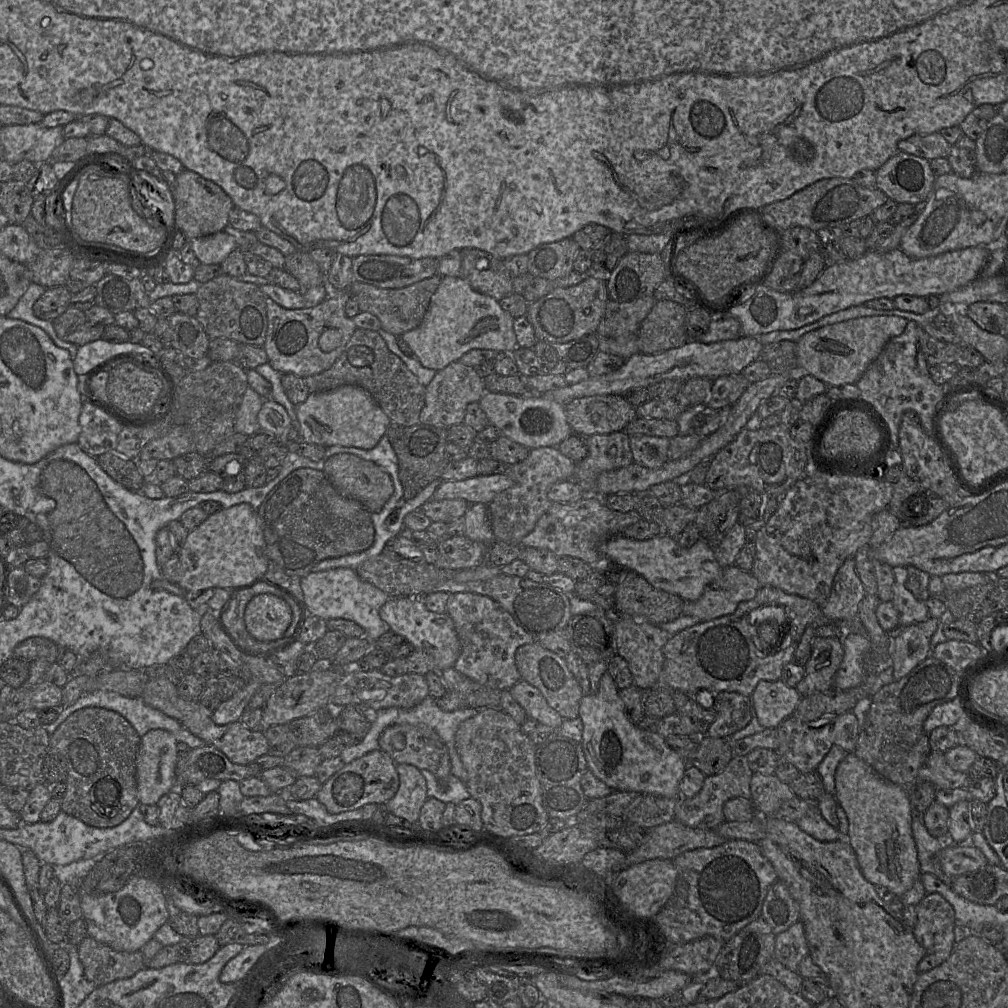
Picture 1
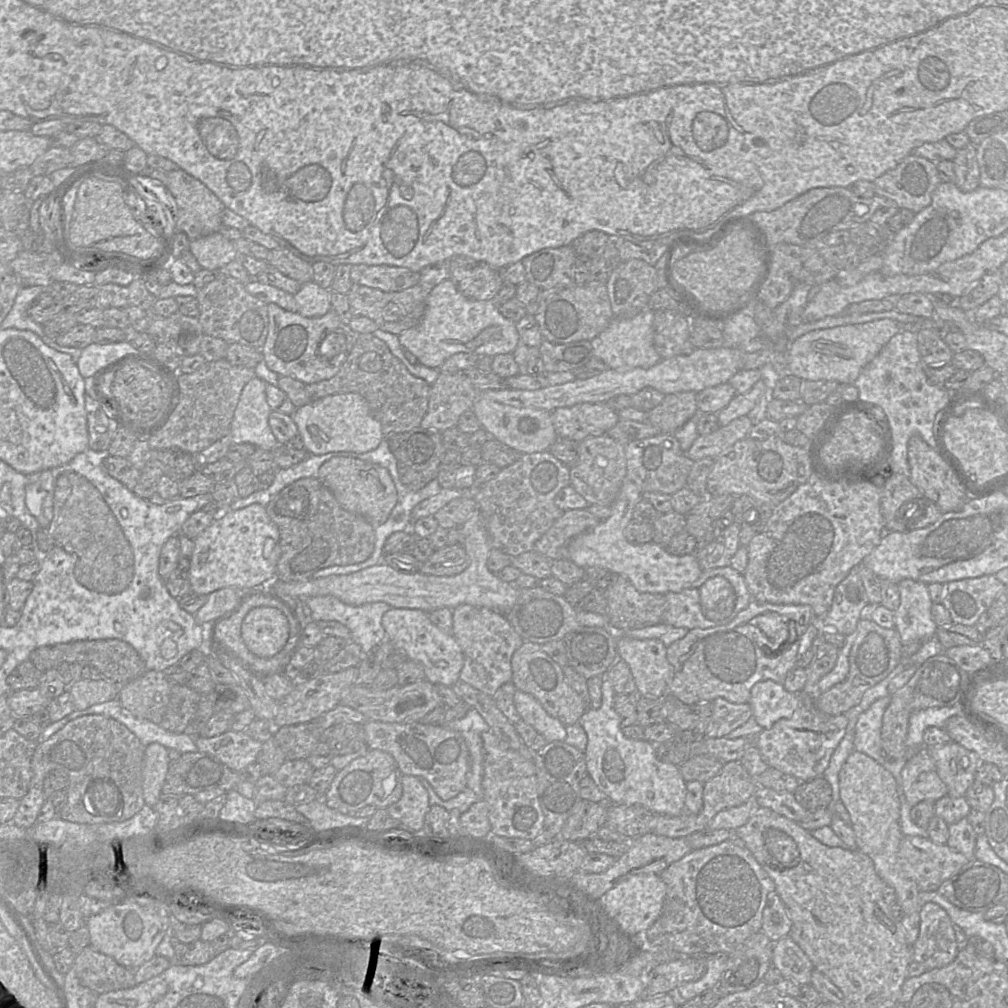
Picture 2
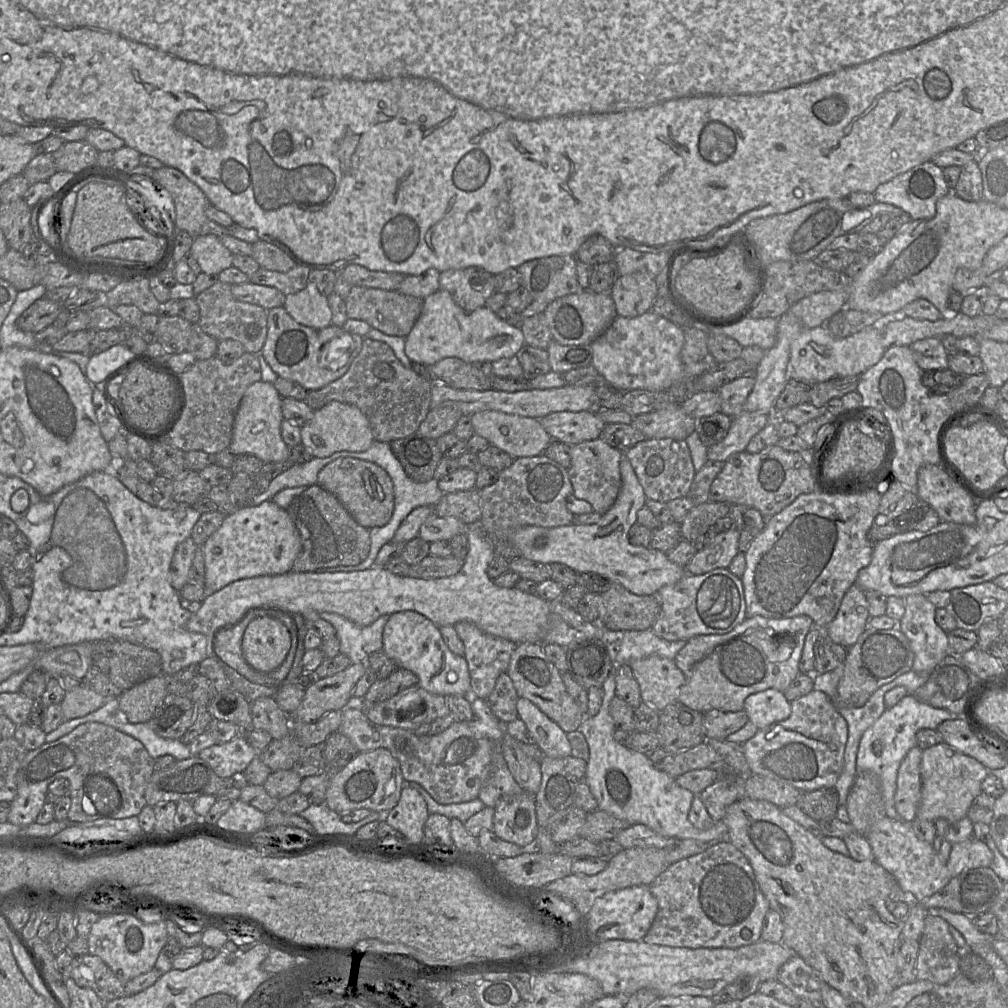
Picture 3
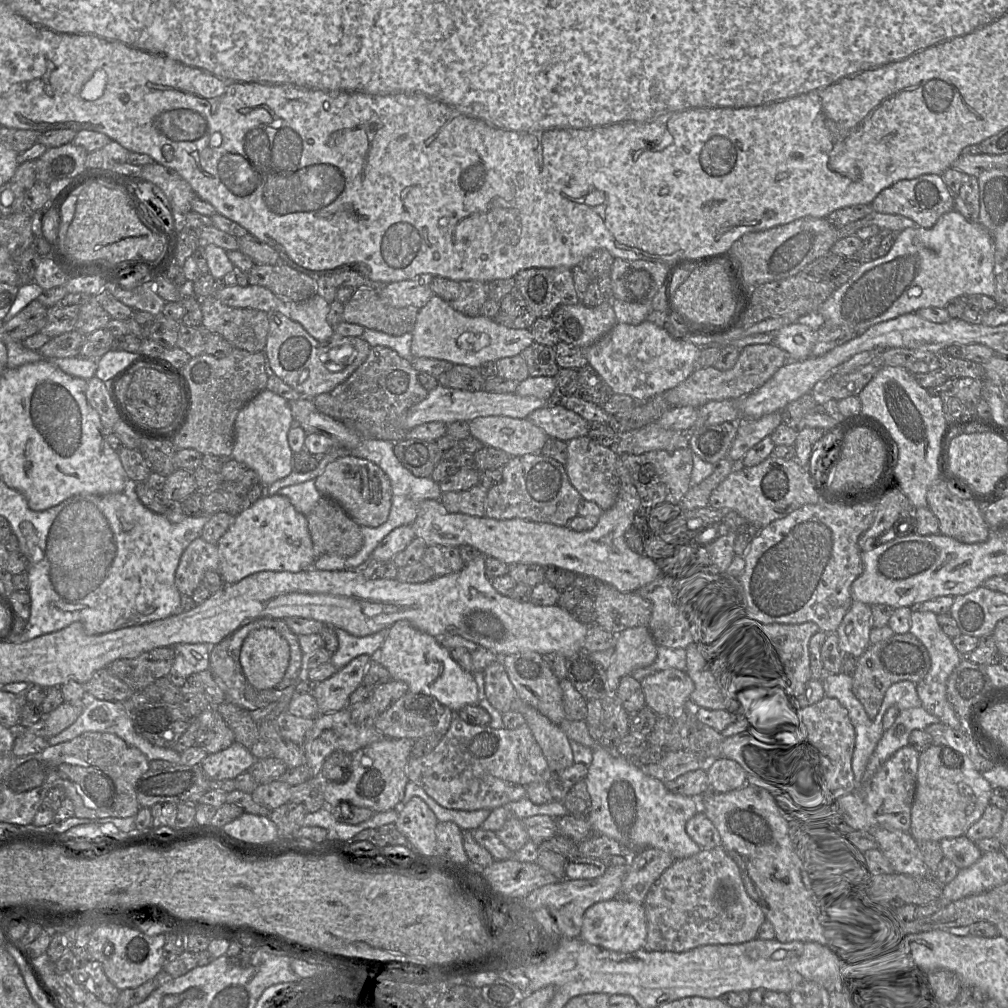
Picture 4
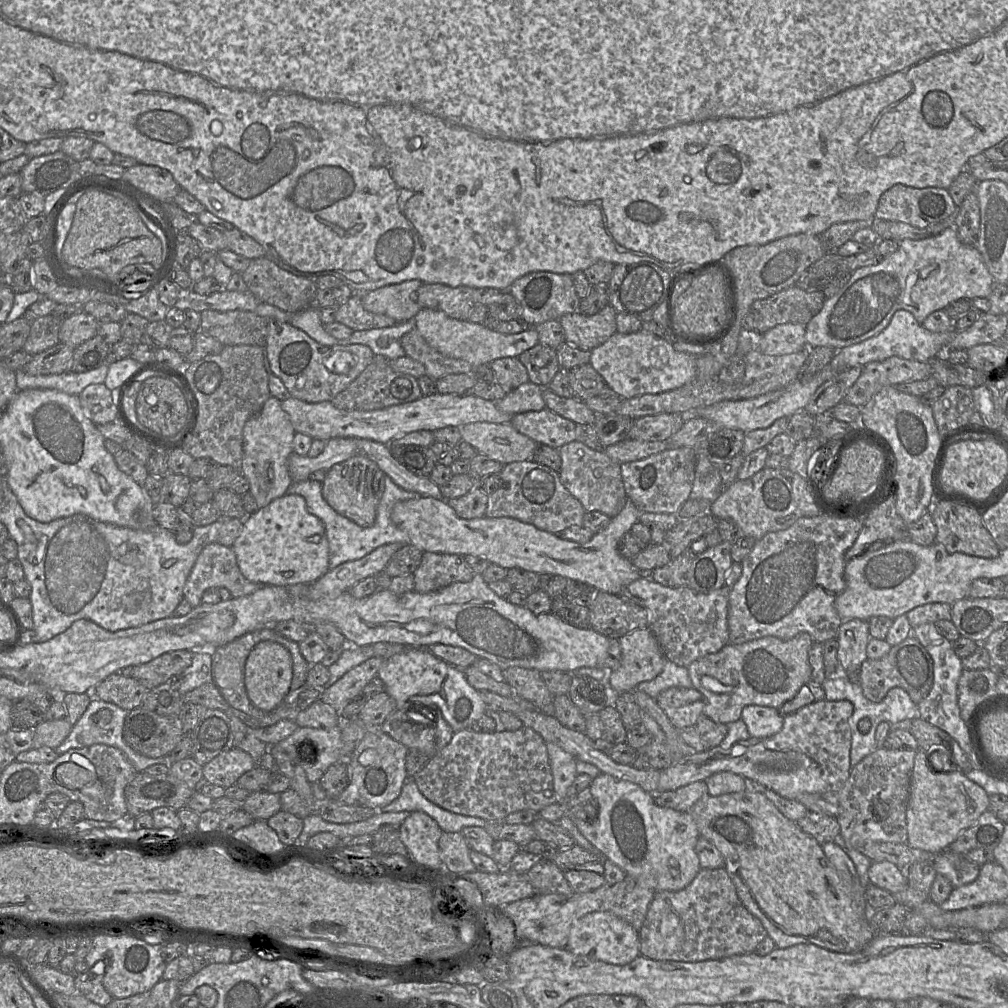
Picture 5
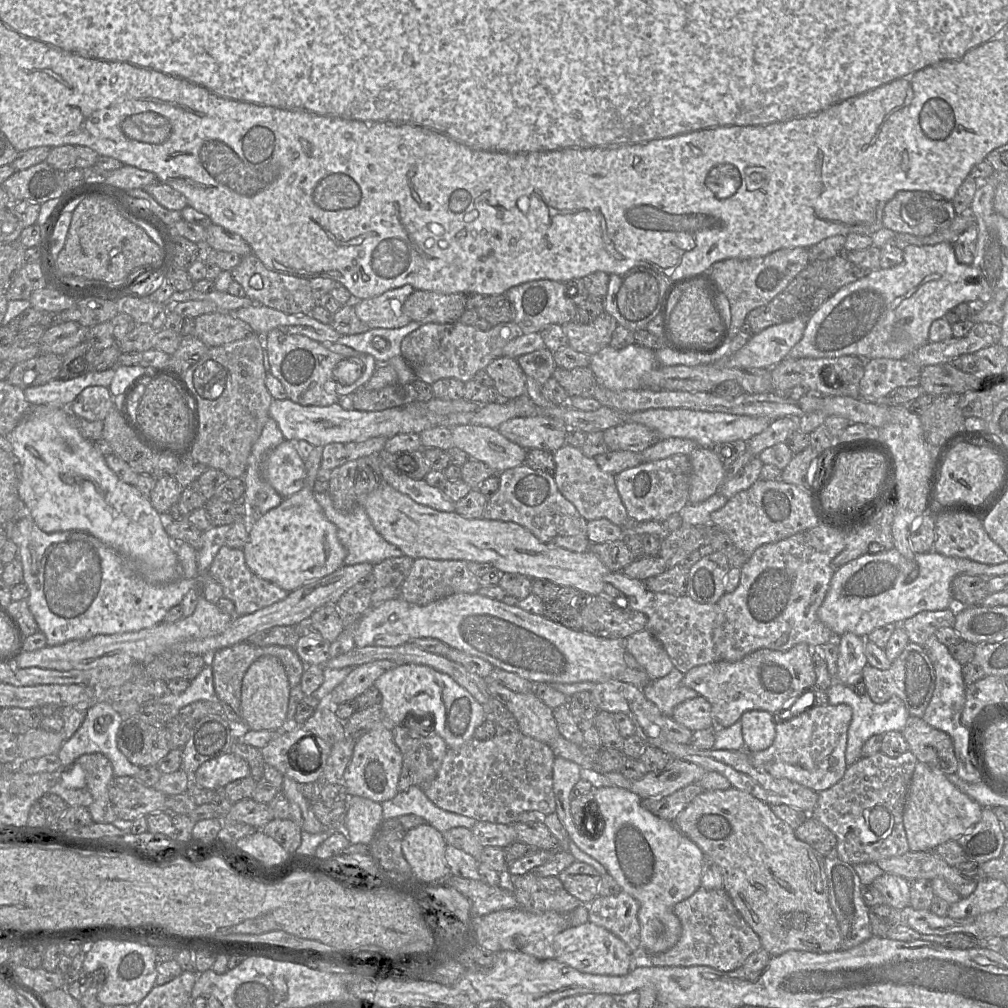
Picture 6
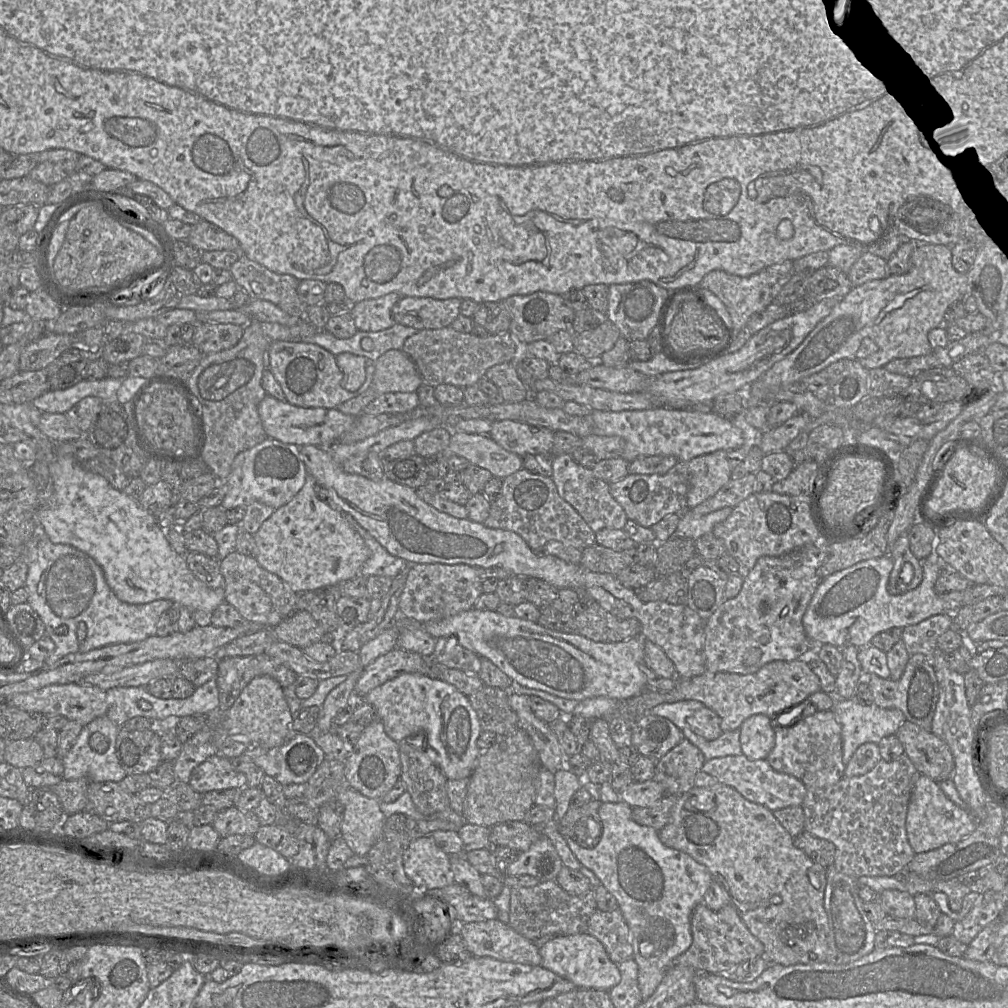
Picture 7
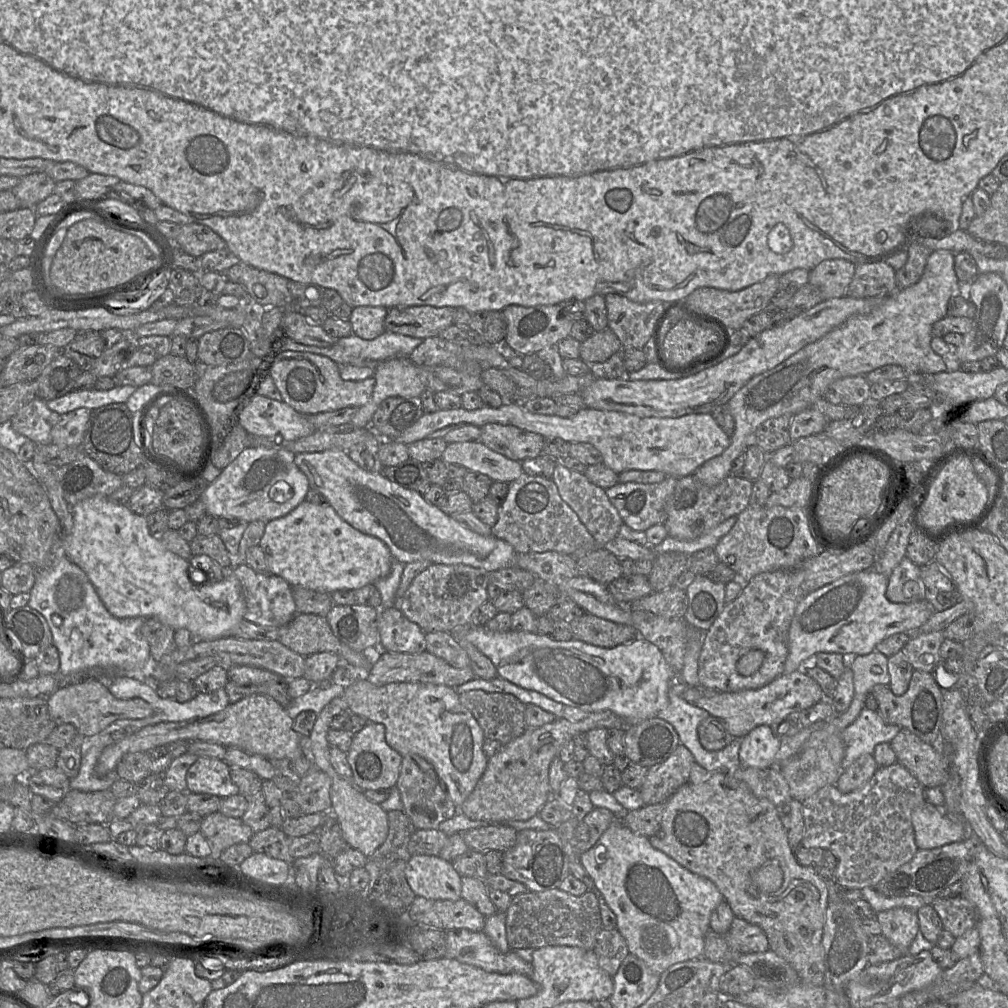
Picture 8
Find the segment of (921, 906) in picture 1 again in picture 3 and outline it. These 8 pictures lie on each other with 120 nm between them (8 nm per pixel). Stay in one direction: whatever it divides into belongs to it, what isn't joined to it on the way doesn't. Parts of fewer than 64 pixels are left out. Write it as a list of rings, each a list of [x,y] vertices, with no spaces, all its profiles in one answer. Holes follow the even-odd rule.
[[[928,913],[919,939],[916,979],[945,985],[960,973],[960,958],[961,949],[950,933],[947,921]]]

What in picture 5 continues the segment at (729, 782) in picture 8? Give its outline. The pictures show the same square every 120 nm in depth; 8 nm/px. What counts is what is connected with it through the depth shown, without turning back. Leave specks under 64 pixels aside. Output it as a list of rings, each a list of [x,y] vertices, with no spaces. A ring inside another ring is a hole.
[[[749,787],[742,792],[706,795],[688,812],[700,836],[711,841],[724,857],[724,868],[736,888],[738,898],[761,921],[777,948],[811,943],[837,953],[854,953],[875,937],[864,891],[857,892],[856,885],[845,882],[825,856],[822,844],[802,831],[797,822],[786,818],[761,789]]]

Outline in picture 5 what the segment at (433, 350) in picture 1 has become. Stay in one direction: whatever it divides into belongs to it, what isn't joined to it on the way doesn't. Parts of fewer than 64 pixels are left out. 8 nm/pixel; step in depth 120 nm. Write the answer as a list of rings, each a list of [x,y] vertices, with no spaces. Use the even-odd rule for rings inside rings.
[[[421,308],[415,315],[414,321],[415,328],[429,346],[445,356],[464,360],[473,367],[482,364],[490,365],[499,358],[519,357],[523,352],[539,344],[538,333],[533,327],[527,327],[524,331],[515,334],[503,334],[483,324],[454,319],[442,311],[429,308]]]

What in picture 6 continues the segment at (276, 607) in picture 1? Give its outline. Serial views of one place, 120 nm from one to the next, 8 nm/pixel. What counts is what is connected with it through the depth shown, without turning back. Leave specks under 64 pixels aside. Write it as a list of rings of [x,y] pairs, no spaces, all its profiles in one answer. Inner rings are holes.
[[[275,656],[258,658],[247,669],[241,689],[239,716],[243,725],[251,730],[282,731],[288,725],[287,710],[291,686],[284,666]]]

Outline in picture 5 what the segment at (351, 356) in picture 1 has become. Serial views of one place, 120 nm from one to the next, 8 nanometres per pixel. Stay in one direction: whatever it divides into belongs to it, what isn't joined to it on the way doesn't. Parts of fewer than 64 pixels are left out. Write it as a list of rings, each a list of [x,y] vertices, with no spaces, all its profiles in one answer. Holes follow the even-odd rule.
[[[374,354],[370,364],[345,390],[337,394],[331,403],[340,410],[372,411],[413,402],[422,396],[423,394],[415,377],[394,371],[390,366],[389,359]]]

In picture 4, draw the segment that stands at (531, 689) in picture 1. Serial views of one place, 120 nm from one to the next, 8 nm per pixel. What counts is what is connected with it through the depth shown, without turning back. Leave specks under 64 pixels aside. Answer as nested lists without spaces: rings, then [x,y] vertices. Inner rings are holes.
[[[528,706],[523,714],[551,772],[560,772],[574,764],[570,740],[559,725]]]

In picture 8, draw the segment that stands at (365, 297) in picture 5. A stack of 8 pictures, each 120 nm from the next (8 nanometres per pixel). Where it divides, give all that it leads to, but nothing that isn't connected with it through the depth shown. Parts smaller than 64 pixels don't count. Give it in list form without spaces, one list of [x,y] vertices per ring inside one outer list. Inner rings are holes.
[[[359,306],[352,309],[349,321],[352,332],[363,339],[371,340],[385,332],[384,320],[388,309],[383,306]]]

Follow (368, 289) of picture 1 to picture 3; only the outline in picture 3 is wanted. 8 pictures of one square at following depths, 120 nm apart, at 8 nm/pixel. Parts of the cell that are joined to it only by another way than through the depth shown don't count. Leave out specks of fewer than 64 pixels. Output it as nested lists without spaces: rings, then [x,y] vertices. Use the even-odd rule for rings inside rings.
[[[352,286],[345,302],[348,318],[365,321],[372,328],[386,335],[405,338],[418,320],[424,300],[403,294],[398,290]]]

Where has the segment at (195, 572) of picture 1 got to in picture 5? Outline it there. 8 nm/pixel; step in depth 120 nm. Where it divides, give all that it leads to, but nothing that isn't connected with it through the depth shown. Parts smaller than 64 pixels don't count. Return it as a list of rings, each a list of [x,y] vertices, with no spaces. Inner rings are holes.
[[[285,494],[247,515],[231,548],[243,576],[261,585],[310,584],[329,570],[329,544],[324,523],[308,512],[305,499],[297,494]]]

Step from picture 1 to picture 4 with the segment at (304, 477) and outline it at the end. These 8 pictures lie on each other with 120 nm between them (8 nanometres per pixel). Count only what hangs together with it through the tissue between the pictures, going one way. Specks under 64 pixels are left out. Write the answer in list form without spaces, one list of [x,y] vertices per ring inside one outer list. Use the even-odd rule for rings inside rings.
[[[321,497],[306,518],[316,557],[325,554],[351,557],[362,548],[363,535],[360,526],[332,499]]]

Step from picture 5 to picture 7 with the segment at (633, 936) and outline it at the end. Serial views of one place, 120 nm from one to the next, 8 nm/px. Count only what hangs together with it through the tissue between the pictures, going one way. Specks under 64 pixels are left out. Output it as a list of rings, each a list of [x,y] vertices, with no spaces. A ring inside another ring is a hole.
[[[587,932],[554,937],[539,948],[539,954],[541,966],[569,980],[576,988],[609,991],[620,983],[618,965],[609,959],[602,943]]]

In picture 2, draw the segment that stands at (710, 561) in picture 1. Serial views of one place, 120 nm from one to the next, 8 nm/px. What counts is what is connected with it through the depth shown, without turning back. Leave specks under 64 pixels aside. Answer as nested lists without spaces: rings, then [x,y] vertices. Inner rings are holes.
[[[625,479],[616,500],[611,505],[611,515],[595,527],[573,538],[564,548],[564,559],[582,568],[598,567],[627,578],[639,592],[680,592],[694,583],[703,572],[693,554],[676,556],[654,541],[644,544],[630,543],[625,528],[633,518],[635,505],[641,500],[642,491],[631,480]]]

